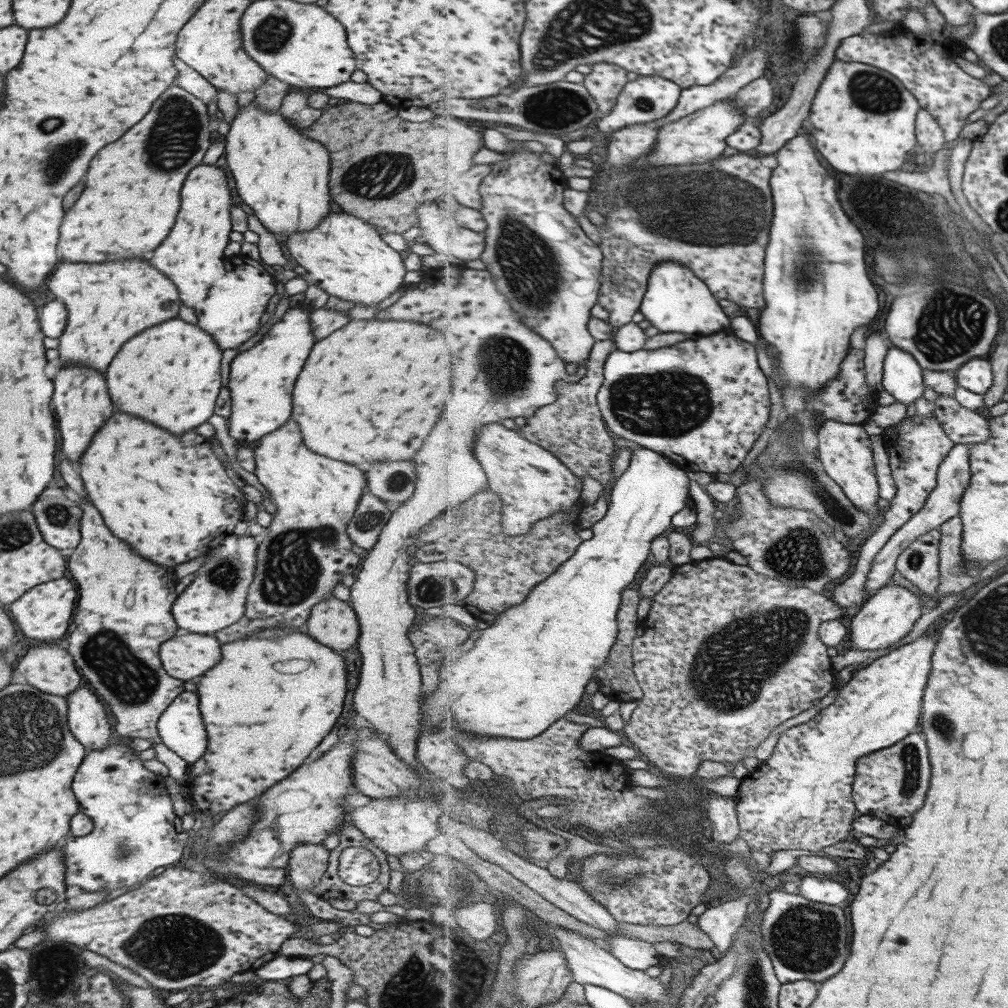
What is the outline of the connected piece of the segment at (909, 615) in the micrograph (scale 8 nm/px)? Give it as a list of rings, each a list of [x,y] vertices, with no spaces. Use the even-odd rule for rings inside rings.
[[[889,582],[881,587],[860,608],[860,611],[851,618],[851,644],[858,650],[881,650],[889,648],[901,638],[905,638],[913,628],[915,622],[925,612],[923,602],[911,590]]]

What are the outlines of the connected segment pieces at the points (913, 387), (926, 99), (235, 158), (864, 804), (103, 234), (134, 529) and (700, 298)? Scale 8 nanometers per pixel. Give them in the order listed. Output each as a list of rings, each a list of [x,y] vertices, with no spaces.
[[[898,347],[889,348],[885,359],[883,386],[897,402],[911,405],[925,392],[923,368],[909,352]]]
[[[933,2],[919,9],[919,13],[927,20],[929,32],[912,33],[901,25],[876,36],[863,32],[842,40],[835,55],[838,60],[870,64],[895,74],[918,98],[922,108],[928,108],[936,116],[945,129],[947,143],[955,145],[969,120],[967,116],[980,108],[993,91],[983,80],[970,75],[954,61],[954,57],[960,56],[965,49],[964,40],[974,33],[976,22],[972,20],[967,26],[952,26]]]
[[[253,101],[246,106],[239,107],[229,123],[227,134],[220,140],[225,143],[225,162],[235,180],[237,196],[251,208],[253,216],[258,218],[267,232],[272,235],[287,236],[297,231],[308,231],[317,226],[330,211],[328,150],[318,141],[309,140],[307,135],[294,127],[278,110],[266,111]]]
[[[919,732],[910,734],[898,744],[883,748],[858,760],[854,801],[858,802],[859,810],[863,815],[875,816],[895,825],[895,822],[903,818],[911,818],[915,812],[923,808],[929,788],[931,788],[931,762],[929,762],[929,748],[927,748],[925,734],[919,734]]]
[[[173,84],[162,92],[147,114],[131,126],[121,138],[103,146],[89,162],[85,174],[85,188],[69,208],[59,226],[57,252],[67,262],[97,262],[121,258],[149,258],[153,246],[167,236],[179,208],[179,188],[187,170],[201,163],[201,157],[213,140],[213,123],[207,117],[206,106],[199,98]]]
[[[115,412],[93,434],[87,450],[77,462],[77,468],[87,498],[99,510],[111,534],[125,540],[141,558],[167,566],[168,570],[176,564],[208,554],[233,532],[233,526],[239,520],[243,520],[246,500],[241,489],[237,489],[226,476],[219,459],[211,451],[209,439],[193,430],[175,436],[131,414]]]
[[[663,261],[652,270],[640,312],[661,333],[715,334],[732,326],[710,286],[694,270],[677,261]]]

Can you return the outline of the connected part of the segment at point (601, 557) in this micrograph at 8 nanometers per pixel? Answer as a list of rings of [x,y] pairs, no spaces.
[[[632,444],[634,448],[630,467],[627,472],[621,476],[611,488],[608,489],[610,493],[610,505],[608,506],[608,513],[604,516],[602,521],[592,526],[594,535],[591,540],[583,541],[578,548],[578,552],[570,558],[569,561],[564,562],[559,569],[557,569],[546,581],[539,583],[531,592],[530,596],[526,598],[521,604],[511,607],[509,610],[502,612],[497,616],[494,623],[485,625],[477,629],[472,625],[472,632],[470,637],[463,643],[461,648],[455,647],[453,650],[446,648],[444,655],[439,660],[439,696],[437,692],[424,697],[424,704],[422,704],[423,722],[420,724],[425,728],[425,731],[431,731],[431,728],[437,728],[439,720],[457,720],[459,729],[463,728],[472,735],[479,735],[480,737],[505,737],[516,738],[519,740],[529,740],[538,737],[540,734],[546,732],[551,725],[561,720],[563,716],[567,716],[575,706],[579,706],[579,702],[583,700],[583,694],[587,690],[587,684],[591,678],[595,678],[596,673],[603,665],[606,664],[610,658],[612,649],[618,642],[619,626],[618,626],[618,612],[623,602],[623,591],[629,584],[635,582],[635,576],[639,574],[641,566],[649,560],[651,556],[651,544],[657,536],[661,536],[669,526],[673,525],[674,516],[681,512],[688,503],[690,498],[691,480],[687,476],[687,471],[681,467],[677,467],[669,458],[655,452],[650,448],[641,446],[640,444]]]

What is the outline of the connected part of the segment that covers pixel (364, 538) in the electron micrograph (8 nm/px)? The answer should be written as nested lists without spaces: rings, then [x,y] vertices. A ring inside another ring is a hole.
[[[365,490],[345,527],[349,541],[359,548],[370,549],[390,515],[391,511],[386,504]]]

